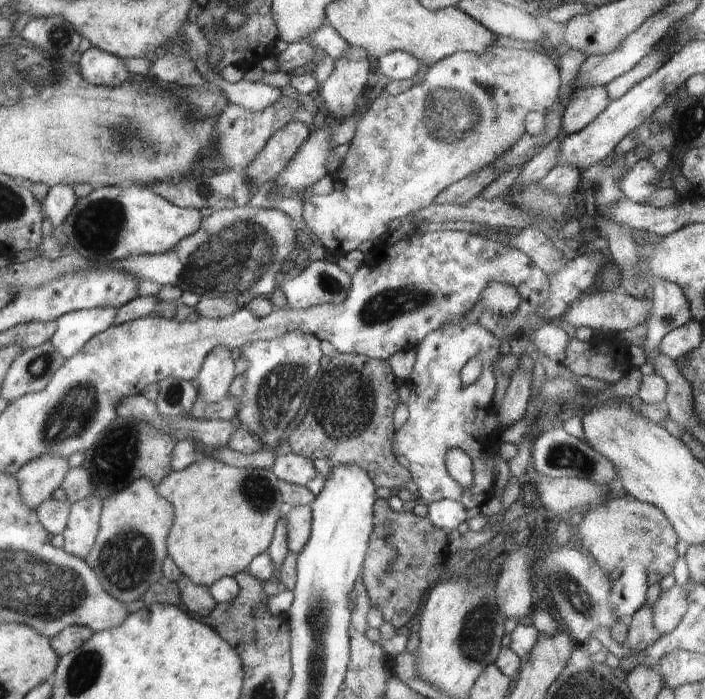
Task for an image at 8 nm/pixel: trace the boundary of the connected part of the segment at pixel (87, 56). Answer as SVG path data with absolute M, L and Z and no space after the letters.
M96 47L83 52L78 64L80 74L95 85L115 87L128 78L126 64L120 57Z

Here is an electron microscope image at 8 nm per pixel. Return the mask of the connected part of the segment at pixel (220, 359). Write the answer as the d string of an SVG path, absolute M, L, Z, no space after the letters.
M217 346L204 359L194 384L199 394L210 402L218 402L228 394L228 388L236 376L236 353L228 347Z

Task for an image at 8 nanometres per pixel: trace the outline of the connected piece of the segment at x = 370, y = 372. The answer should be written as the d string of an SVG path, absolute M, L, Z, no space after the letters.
M337 353L327 362L325 369L316 373L315 380L308 386L308 392L294 418L285 430L292 453L311 458L331 458L333 465L360 465L372 477L374 484L386 488L407 488L412 486L411 472L398 463L393 451L395 428L393 414L398 406L398 391L404 384L384 359L368 358L356 353Z

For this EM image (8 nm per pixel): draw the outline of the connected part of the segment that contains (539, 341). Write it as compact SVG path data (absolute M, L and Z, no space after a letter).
M548 320L534 330L532 342L535 348L544 356L560 362L571 339L571 329L562 321Z

